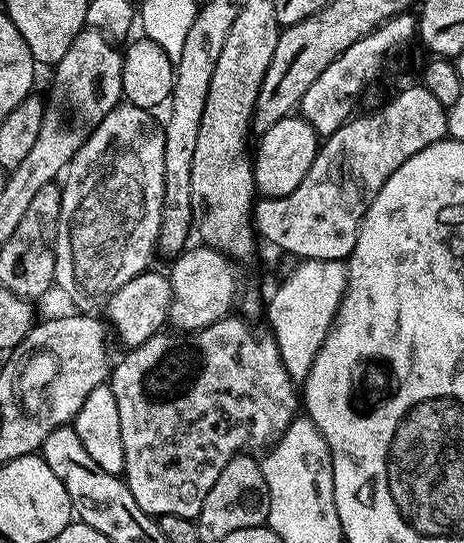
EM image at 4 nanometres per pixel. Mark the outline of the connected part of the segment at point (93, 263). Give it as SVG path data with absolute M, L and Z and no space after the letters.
M123 102L114 107L98 126L87 136L84 144L79 148L72 160L72 167L82 171L62 191L62 199L58 203L58 234L56 236L56 287L59 287L66 295L74 299L98 299L108 297L118 288L121 283L127 283L132 277L136 277L141 271L151 266L150 254L156 251L158 231L161 229L162 199L165 196L164 183L164 141L163 128L153 119L154 116L149 110L138 108L136 104Z

